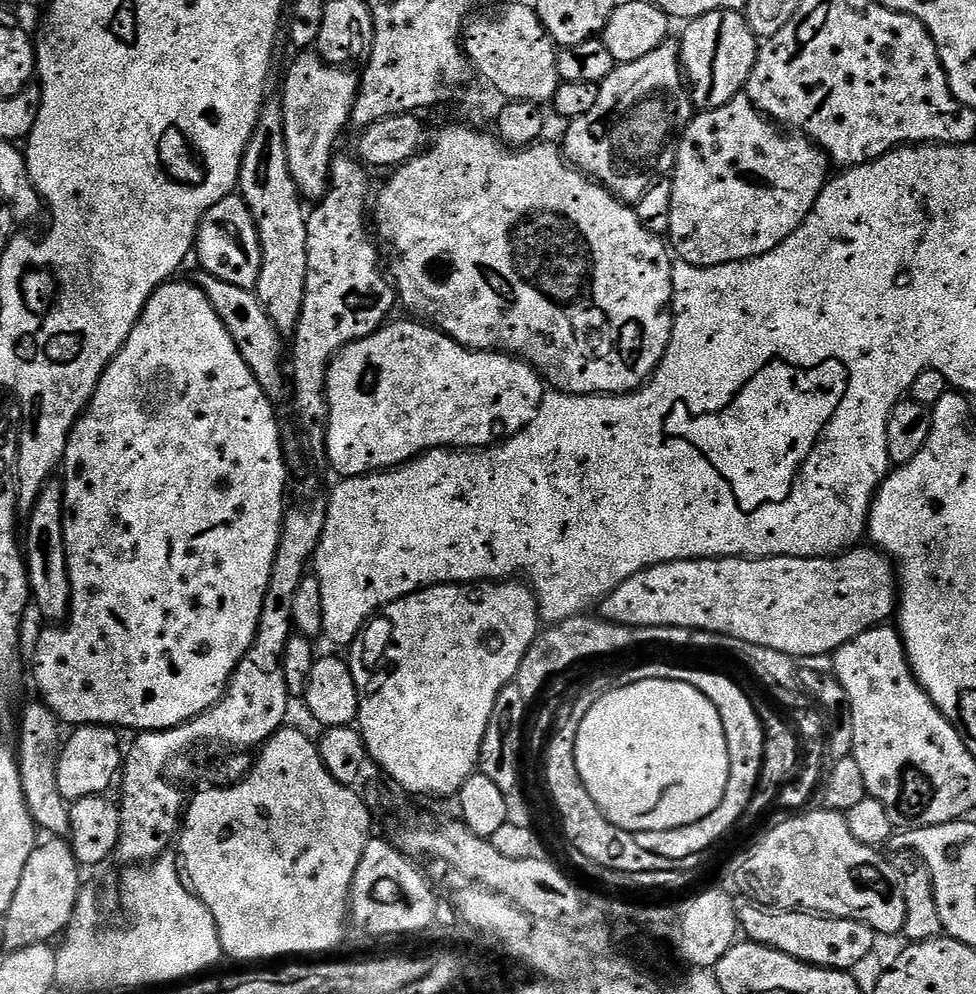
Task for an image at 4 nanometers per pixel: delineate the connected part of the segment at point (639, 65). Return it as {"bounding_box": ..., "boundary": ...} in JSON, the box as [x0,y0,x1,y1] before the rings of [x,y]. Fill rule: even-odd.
{"bounding_box":[562,42,694,202],"boundary":[[[665,42],[662,46],[658,46],[658,50],[650,50],[650,54],[646,54],[646,58],[638,58],[629,64],[617,64],[616,69],[601,82],[598,92],[598,102],[594,102],[592,109],[586,110],[586,114],[582,114],[577,120],[571,121],[571,123],[565,127],[568,129],[564,132],[562,151],[568,163],[579,168],[581,172],[591,176],[593,180],[603,184],[613,196],[619,196],[620,199],[625,202],[640,200],[647,194],[648,189],[651,188],[653,184],[657,183],[658,177],[667,177],[672,169],[676,167],[676,155],[678,154],[678,146],[680,145],[680,135],[684,133],[684,128],[690,123],[694,115],[694,105],[690,95],[689,85],[684,82],[676,84],[676,79],[678,79],[679,76],[681,79],[682,68],[675,59],[672,61],[671,58],[668,57],[671,52],[673,55],[673,45],[671,48],[671,43]]]}

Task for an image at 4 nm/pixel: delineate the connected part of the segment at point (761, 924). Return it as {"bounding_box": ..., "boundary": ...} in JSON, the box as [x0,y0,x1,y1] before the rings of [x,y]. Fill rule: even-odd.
{"bounding_box":[736,900,877,970],"boundary":[[[748,900],[739,901],[736,916],[740,919],[743,935],[755,944],[777,948],[802,962],[815,964],[817,968],[850,970],[858,966],[862,958],[873,955],[872,947],[877,932],[862,922],[847,920],[841,916],[825,916],[819,912],[773,908]]]}

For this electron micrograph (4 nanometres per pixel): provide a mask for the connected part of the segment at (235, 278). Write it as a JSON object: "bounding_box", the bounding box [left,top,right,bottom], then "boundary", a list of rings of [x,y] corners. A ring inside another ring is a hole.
{"bounding_box":[195,194,262,289],"boundary":[[[233,194],[222,198],[218,206],[211,208],[202,218],[196,235],[195,259],[200,259],[199,267],[230,282],[234,286],[255,289],[262,266],[260,235],[256,229],[256,219],[252,217],[250,206],[243,196]]]}

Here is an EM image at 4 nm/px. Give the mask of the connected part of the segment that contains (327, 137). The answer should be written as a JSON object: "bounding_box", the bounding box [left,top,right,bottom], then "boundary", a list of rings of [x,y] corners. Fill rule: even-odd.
{"bounding_box":[284,50,360,202],"boundary":[[[304,50],[292,60],[284,76],[284,133],[290,172],[301,197],[319,202],[328,193],[336,139],[349,127],[352,107],[360,92],[360,76],[347,67],[328,64],[315,50]]]}

